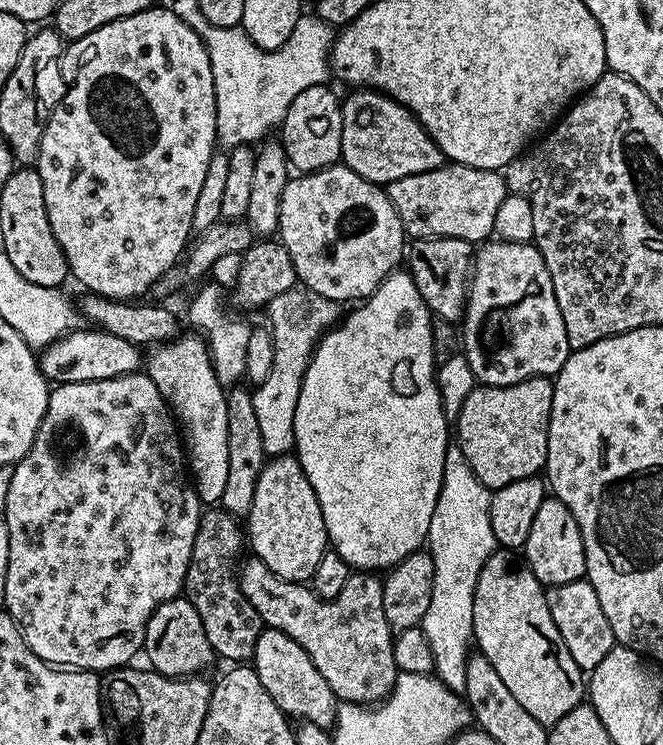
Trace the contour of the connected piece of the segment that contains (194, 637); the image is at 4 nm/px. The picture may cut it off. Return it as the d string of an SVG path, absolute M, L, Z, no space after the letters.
M186 598L168 600L158 605L146 626L142 652L145 657L148 655L147 663L155 671L173 678L187 678L203 673L203 668L214 660L210 638L206 638L206 630L202 630L202 618L198 618L198 610L194 610Z

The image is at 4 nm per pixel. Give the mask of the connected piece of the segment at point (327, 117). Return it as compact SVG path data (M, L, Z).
M319 84L302 90L286 110L284 123L278 129L278 139L284 145L289 165L297 173L317 172L340 160L342 150L341 97L335 96L328 86Z

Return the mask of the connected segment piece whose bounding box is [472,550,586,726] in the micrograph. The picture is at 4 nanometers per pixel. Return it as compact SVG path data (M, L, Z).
M498 550L488 559L486 566L482 566L482 574L478 574L478 586L474 590L472 634L475 647L480 647L477 648L479 655L485 656L490 666L494 666L510 694L514 694L518 703L533 718L538 718L540 724L551 726L558 723L585 699L586 674L578 662L570 658L570 650L566 650L566 642L562 642L562 634L558 634L558 626L554 626L545 585L515 551Z

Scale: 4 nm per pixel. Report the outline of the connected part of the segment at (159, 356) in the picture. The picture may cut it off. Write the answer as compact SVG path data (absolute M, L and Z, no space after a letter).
M177 335L151 349L152 357L146 360L146 375L154 382L154 386L158 386L162 398L182 425L186 464L201 505L216 506L222 498L222 490L226 490L226 477L230 471L224 425L228 397L225 385L220 384L214 374L207 343L201 337L199 340L196 336L184 335Z

